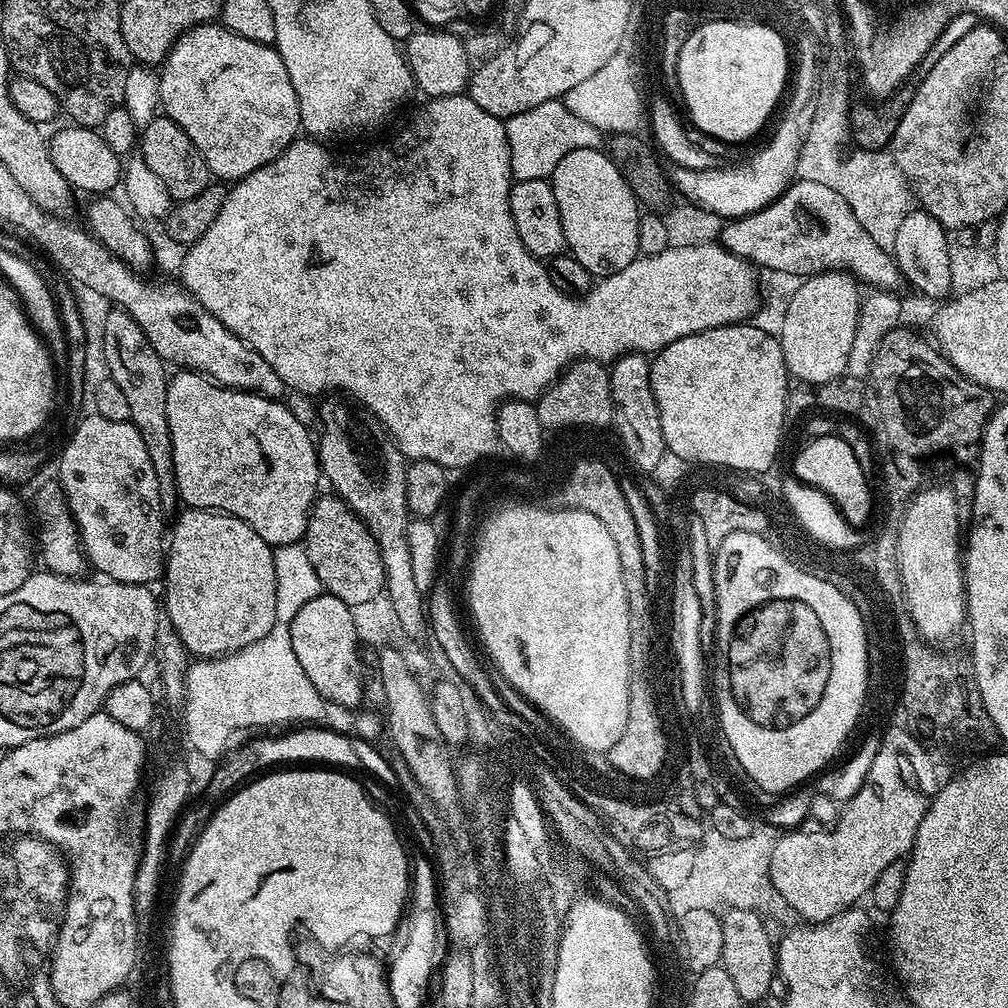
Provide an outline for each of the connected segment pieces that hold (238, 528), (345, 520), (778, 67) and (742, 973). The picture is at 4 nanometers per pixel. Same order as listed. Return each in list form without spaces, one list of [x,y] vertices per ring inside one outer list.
[[[188,508],[187,510],[184,510],[184,513],[182,513],[180,517],[177,518],[176,525],[174,525],[173,528],[171,525],[170,539],[166,544],[166,581],[168,580],[168,585],[166,585],[164,588],[162,608],[163,611],[164,608],[166,611],[168,611],[168,614],[166,614],[166,620],[172,624],[178,638],[180,638],[181,642],[184,644],[187,653],[196,658],[215,658],[218,656],[224,656],[228,652],[237,652],[238,650],[242,650],[242,646],[250,646],[250,642],[258,642],[258,638],[266,638],[266,634],[270,634],[270,630],[276,624],[276,579],[274,578],[274,558],[272,557],[273,551],[273,545],[267,544],[267,542],[262,538],[258,538],[258,534],[254,534],[254,530],[250,530],[250,526],[246,526],[246,522],[242,522],[233,516],[227,516],[225,512],[213,512],[207,508]]]
[[[335,494],[327,495],[317,495],[312,511],[308,514],[308,525],[302,541],[304,549],[306,554],[310,554],[310,562],[327,595],[350,606],[369,601],[386,588],[380,547],[371,530],[346,501]]]
[[[716,20],[703,22],[697,25],[696,29],[686,38],[682,50],[678,54],[677,74],[675,79],[680,82],[680,92],[684,95],[684,104],[688,107],[688,112],[692,115],[692,120],[708,136],[713,136],[716,140],[748,140],[764,123],[768,120],[768,115],[776,108],[776,103],[780,100],[780,95],[785,95],[786,85],[790,80],[790,68],[788,72],[788,56],[790,60],[790,48],[783,37],[775,29],[763,23],[744,24],[742,21]]]
[[[730,908],[720,916],[722,922],[722,958],[720,964],[734,981],[734,990],[738,990],[745,1005],[752,1006],[768,996],[772,988],[772,979],[778,976],[776,967],[776,944],[774,936],[768,933],[761,913],[754,909]]]

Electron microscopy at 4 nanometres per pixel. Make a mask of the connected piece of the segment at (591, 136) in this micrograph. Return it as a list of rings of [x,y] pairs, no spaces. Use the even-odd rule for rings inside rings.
[[[563,99],[542,102],[534,110],[507,117],[504,125],[510,146],[510,166],[516,180],[542,180],[551,177],[552,172],[570,154],[570,150],[600,148],[605,143],[605,133],[599,132],[590,122],[570,114]]]

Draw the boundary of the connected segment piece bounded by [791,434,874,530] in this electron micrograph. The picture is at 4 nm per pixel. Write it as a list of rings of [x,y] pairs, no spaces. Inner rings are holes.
[[[840,434],[809,439],[805,444],[805,448],[797,454],[796,461],[792,464],[791,471],[795,478],[828,496],[838,507],[850,528],[863,529],[863,524],[874,516],[874,510],[872,514],[874,492],[870,487],[870,479],[858,464],[852,444],[844,441]]]

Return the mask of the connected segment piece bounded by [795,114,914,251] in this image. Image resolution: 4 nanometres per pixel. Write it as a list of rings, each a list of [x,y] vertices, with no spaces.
[[[813,114],[809,117],[802,150],[795,163],[795,179],[821,183],[841,194],[870,238],[888,251],[893,251],[902,220],[914,208],[911,184],[897,166],[891,151],[864,149],[854,144],[847,116]]]

